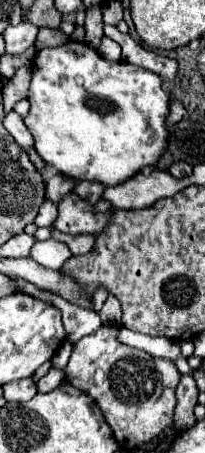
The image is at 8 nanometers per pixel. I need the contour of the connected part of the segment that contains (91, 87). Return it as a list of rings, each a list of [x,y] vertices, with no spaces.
[[[66,42],[58,48],[38,50],[32,62],[32,84],[28,90],[30,112],[24,124],[36,140],[40,158],[54,166],[60,174],[74,180],[98,180],[104,186],[122,184],[132,174],[142,172],[160,160],[168,146],[166,112],[170,112],[170,96],[162,88],[162,78],[146,68],[126,64],[124,60],[110,62],[84,42]]]

